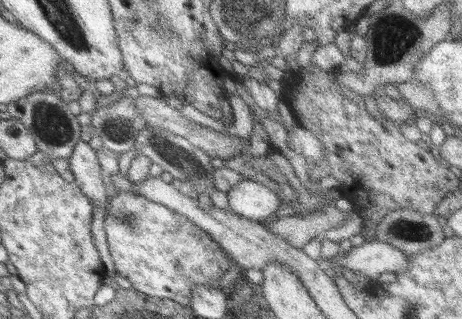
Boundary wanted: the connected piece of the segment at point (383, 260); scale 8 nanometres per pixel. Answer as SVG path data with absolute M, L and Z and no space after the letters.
M366 240L361 246L352 247L345 255L328 260L318 260L321 269L327 274L337 274L343 268L358 272L370 283L379 283L378 279L384 272L399 273L407 267L408 254L392 244L378 240Z

